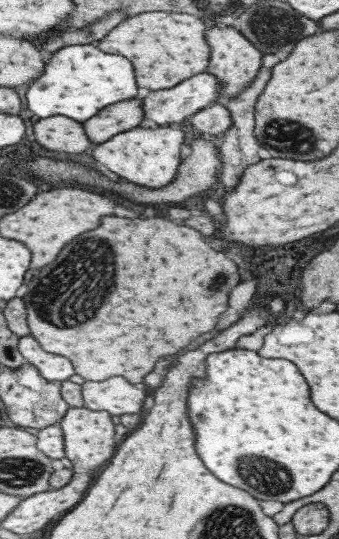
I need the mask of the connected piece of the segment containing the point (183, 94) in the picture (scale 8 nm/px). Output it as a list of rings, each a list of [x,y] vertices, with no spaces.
[[[199,73],[188,79],[183,79],[177,86],[169,87],[169,89],[161,89],[159,91],[144,92],[143,95],[143,118],[148,122],[153,121],[157,126],[171,126],[185,124],[191,114],[195,114],[197,110],[211,104],[215,97],[220,95],[222,89],[221,82],[209,73]]]

